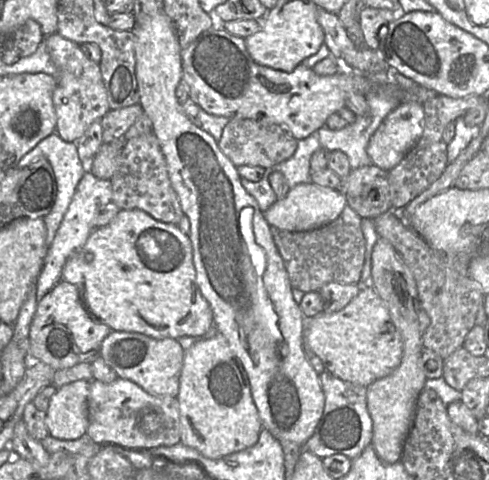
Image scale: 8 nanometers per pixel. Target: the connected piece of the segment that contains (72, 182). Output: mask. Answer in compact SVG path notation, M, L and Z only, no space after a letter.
M55 132L41 140L32 150L25 154L17 163L17 166L19 168L26 167L42 157L46 158L51 164L57 184L54 205L51 211L43 218L47 229L46 242L50 246L71 203L77 186L87 172L86 165L88 164L84 164L80 159L76 142L67 142Z

